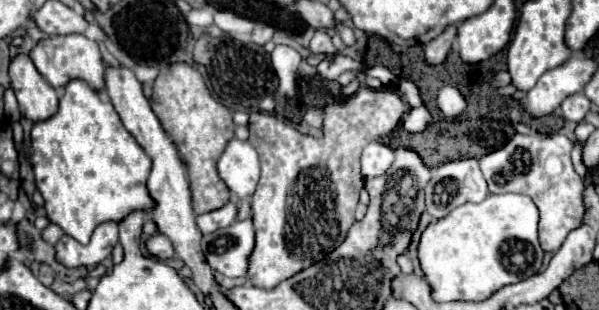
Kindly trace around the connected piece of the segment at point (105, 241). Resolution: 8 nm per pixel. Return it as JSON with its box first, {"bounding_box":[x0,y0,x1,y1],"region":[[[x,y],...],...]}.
{"bounding_box":[56,221,118,267],"region":[[[110,221],[94,229],[88,245],[80,245],[70,235],[64,235],[56,243],[56,257],[66,267],[90,267],[110,257],[112,247],[116,243],[118,243],[118,225]]]}

